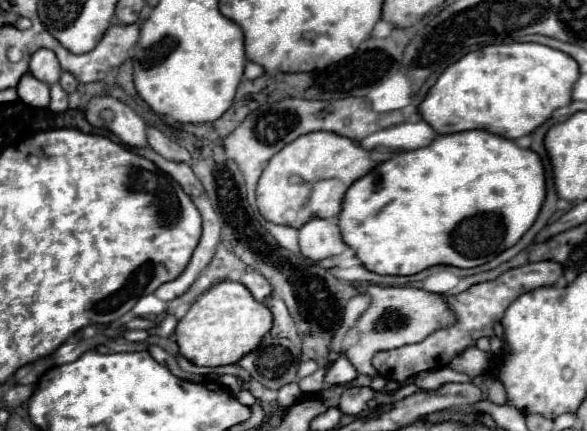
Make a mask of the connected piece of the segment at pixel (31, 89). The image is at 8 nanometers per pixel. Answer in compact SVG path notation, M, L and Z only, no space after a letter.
M25 74L25 76L21 78L19 86L17 86L19 98L21 98L25 104L33 106L33 108L47 108L47 106L49 106L49 100L51 100L49 92L51 92L49 86L43 84L43 82L39 82L39 80L35 80L31 74Z

